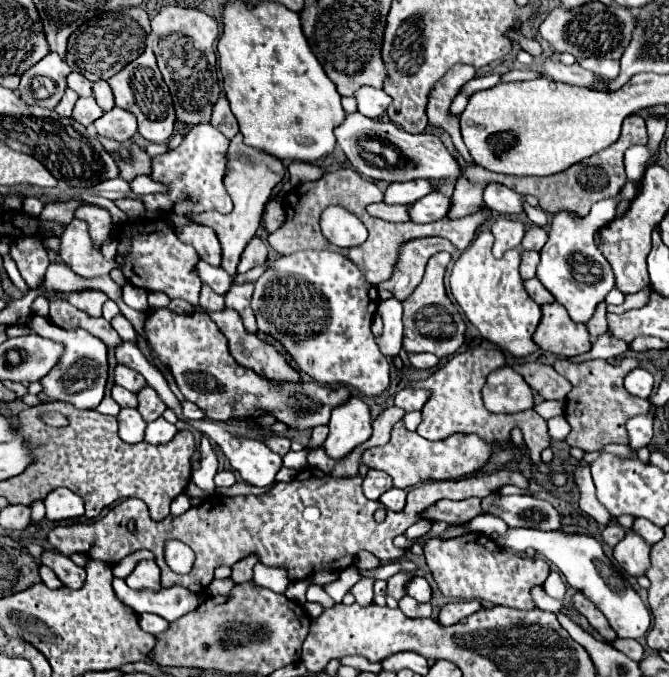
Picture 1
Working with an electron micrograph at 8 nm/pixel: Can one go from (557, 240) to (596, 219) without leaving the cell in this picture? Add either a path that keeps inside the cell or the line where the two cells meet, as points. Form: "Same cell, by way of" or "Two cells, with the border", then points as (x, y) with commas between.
Same cell, by way of (576, 234)

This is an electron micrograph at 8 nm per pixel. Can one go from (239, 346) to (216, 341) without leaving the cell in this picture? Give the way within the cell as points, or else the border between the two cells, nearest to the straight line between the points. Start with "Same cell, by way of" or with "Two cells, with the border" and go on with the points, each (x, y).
Two cells, with the border (209, 313), (210, 318), (214, 320), (222, 334), (226, 336), (229, 353), (240, 366), (253, 370), (260, 378), (265, 378), (268, 382), (280, 383)

